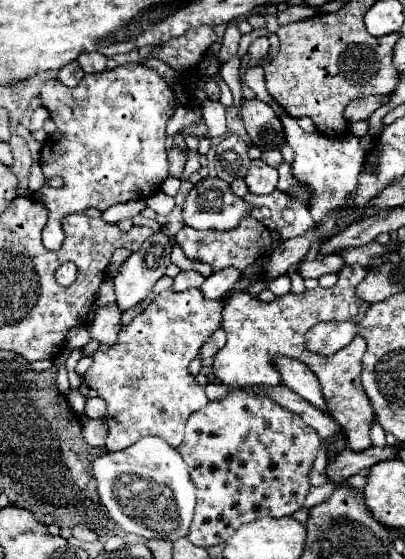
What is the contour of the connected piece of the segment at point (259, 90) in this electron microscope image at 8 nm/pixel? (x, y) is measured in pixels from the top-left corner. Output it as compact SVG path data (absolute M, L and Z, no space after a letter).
M246 67L246 69L244 69L244 75L242 75L242 83L244 83L246 87L250 87L260 101L264 101L264 103L270 103L270 101L272 101L272 97L268 95L268 91L266 91L266 87L264 87L262 69L258 69L258 67Z

